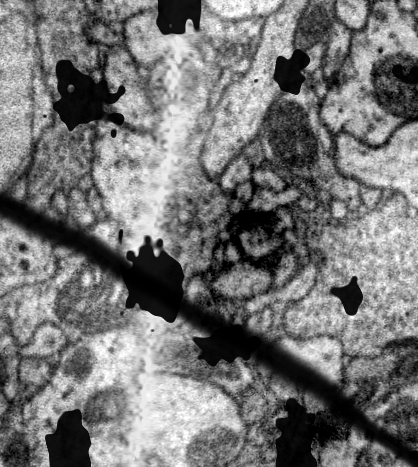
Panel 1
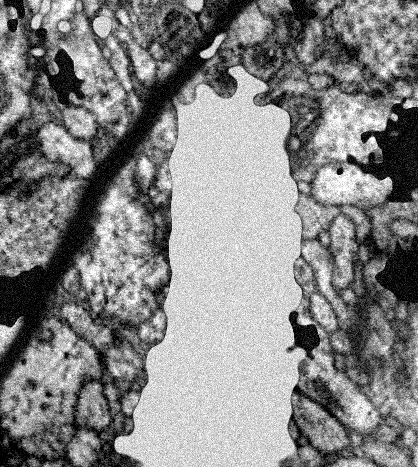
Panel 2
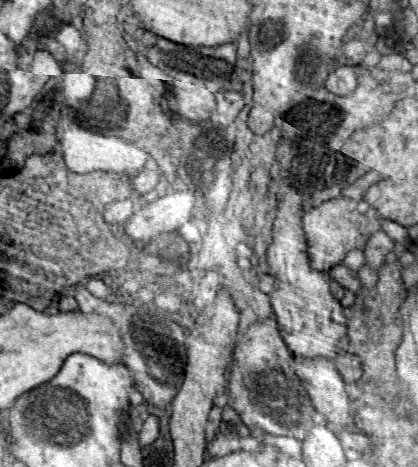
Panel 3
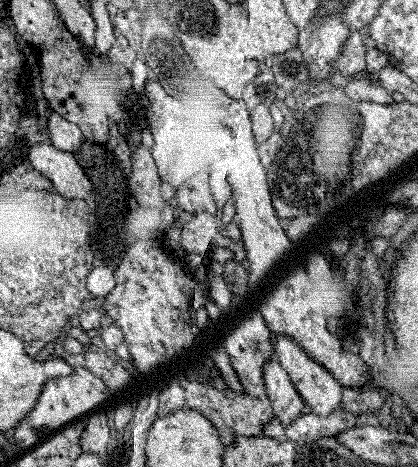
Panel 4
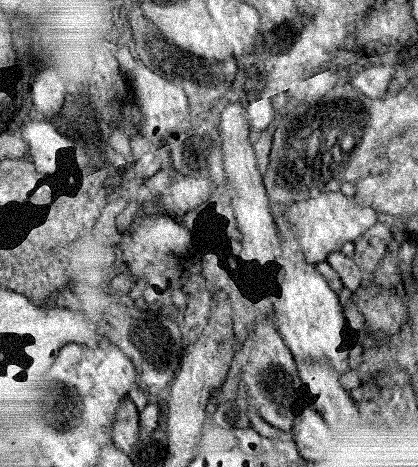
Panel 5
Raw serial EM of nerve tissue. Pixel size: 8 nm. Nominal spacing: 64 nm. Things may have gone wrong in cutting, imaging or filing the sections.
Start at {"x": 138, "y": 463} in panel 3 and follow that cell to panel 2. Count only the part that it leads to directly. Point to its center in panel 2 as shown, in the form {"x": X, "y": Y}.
{"x": 93, "y": 412}

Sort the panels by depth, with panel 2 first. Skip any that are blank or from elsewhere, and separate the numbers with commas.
2, 4, 5, 1, 3

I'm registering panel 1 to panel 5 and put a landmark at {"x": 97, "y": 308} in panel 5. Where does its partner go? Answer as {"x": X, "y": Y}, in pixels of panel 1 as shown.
{"x": 341, "y": 178}

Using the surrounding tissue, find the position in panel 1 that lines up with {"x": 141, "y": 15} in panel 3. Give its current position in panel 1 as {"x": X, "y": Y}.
{"x": 241, "y": 409}

